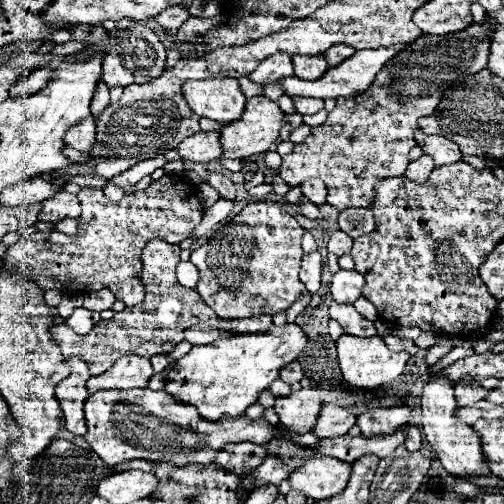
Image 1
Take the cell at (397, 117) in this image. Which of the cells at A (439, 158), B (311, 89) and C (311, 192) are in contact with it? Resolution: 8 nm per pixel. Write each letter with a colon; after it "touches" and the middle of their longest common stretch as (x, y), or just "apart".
A: touches (414, 136)
B: touches (382, 68)
C: touches (323, 184)

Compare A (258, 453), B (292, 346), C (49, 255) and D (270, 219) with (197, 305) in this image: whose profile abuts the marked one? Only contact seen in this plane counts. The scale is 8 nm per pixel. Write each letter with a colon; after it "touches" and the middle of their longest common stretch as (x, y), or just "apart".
A: apart
B: touches (249, 332)
C: touches (142, 266)
D: touches (226, 318)

